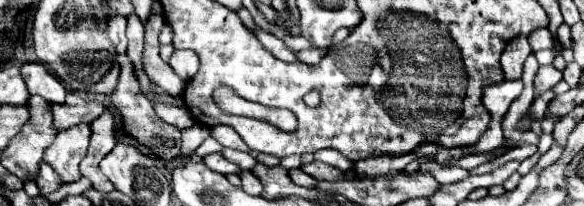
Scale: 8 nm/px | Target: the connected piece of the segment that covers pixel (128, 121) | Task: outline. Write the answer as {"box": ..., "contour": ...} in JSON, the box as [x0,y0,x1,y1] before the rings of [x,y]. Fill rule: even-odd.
{"box":[107,17,181,159],"contour":[[[109,17],[107,21],[107,35],[111,39],[111,43],[115,45],[115,51],[117,51],[117,61],[119,61],[119,67],[121,67],[121,73],[119,73],[119,83],[115,87],[115,91],[111,93],[111,103],[113,107],[121,113],[121,119],[123,119],[123,133],[135,141],[139,141],[141,145],[147,145],[149,149],[153,149],[153,153],[157,153],[159,157],[167,157],[169,159],[175,159],[177,153],[179,153],[179,147],[181,147],[181,131],[173,125],[167,125],[163,123],[161,119],[157,119],[153,107],[151,107],[151,101],[145,99],[145,95],[141,93],[141,87],[137,83],[137,73],[135,73],[135,65],[133,61],[127,57],[127,39],[125,39],[125,17]]]}

